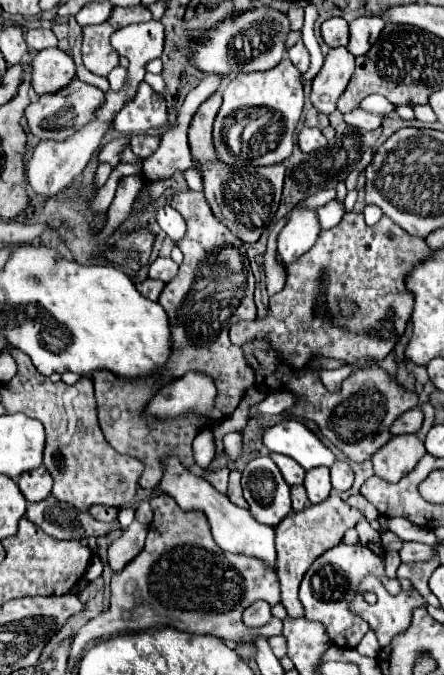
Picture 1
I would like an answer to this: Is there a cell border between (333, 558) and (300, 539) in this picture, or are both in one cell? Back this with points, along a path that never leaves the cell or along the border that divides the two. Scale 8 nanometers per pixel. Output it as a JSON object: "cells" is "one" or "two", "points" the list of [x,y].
{"cells":"two","points":[[304,617],[303,605],[299,598],[299,588],[306,571],[308,571],[310,565],[320,555],[323,555],[328,549],[333,549],[342,542]]}

